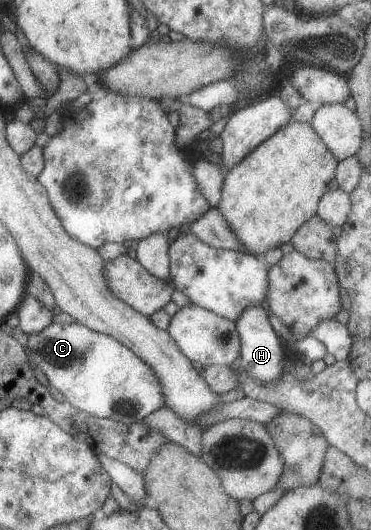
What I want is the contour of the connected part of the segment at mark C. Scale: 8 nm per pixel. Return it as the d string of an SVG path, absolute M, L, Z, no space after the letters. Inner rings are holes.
M50 322L45 328L33 334L26 334L26 352L37 372L43 373L48 384L62 393L72 407L95 415L110 418L118 423L131 424L140 422L150 412L164 406L164 394L156 374L116 338L89 330L78 322L60 324Z

